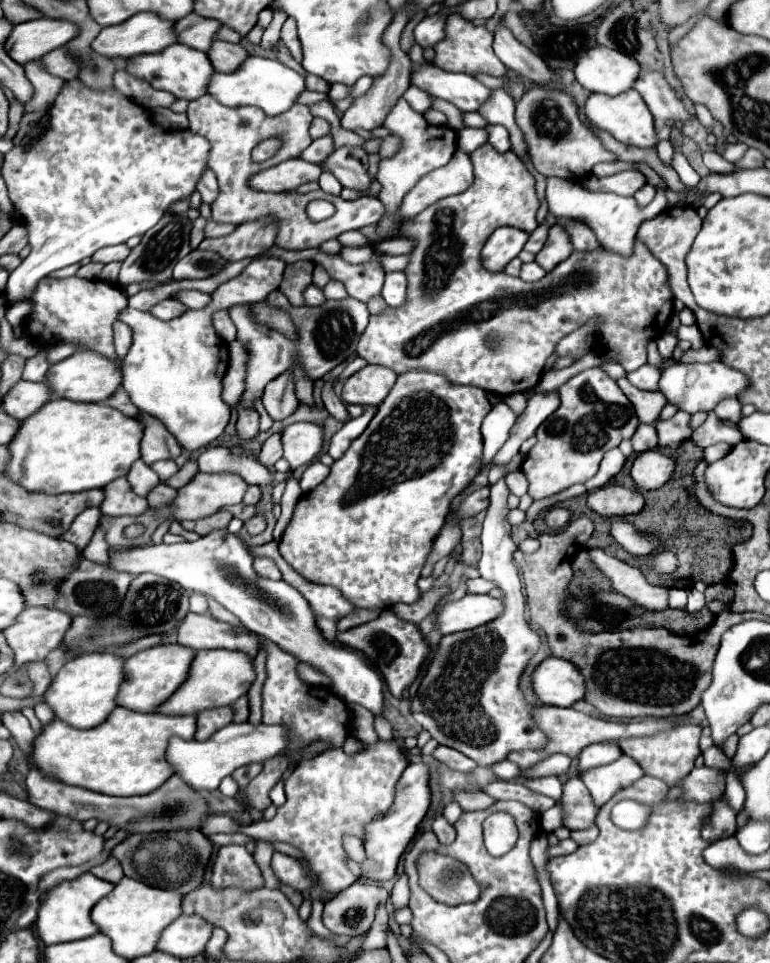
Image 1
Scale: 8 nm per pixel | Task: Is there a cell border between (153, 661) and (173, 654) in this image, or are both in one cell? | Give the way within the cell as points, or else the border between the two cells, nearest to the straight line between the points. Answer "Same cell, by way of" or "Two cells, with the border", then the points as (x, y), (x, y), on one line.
Same cell, by way of (163, 657)

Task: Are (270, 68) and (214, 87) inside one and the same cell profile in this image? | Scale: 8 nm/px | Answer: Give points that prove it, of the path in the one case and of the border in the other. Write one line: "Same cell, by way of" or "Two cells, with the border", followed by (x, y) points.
Same cell, by way of (242, 78)

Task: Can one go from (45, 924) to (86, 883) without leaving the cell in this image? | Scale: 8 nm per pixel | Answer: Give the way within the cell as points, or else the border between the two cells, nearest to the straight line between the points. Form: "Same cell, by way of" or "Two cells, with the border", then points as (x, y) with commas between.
Same cell, by way of (62, 903)

